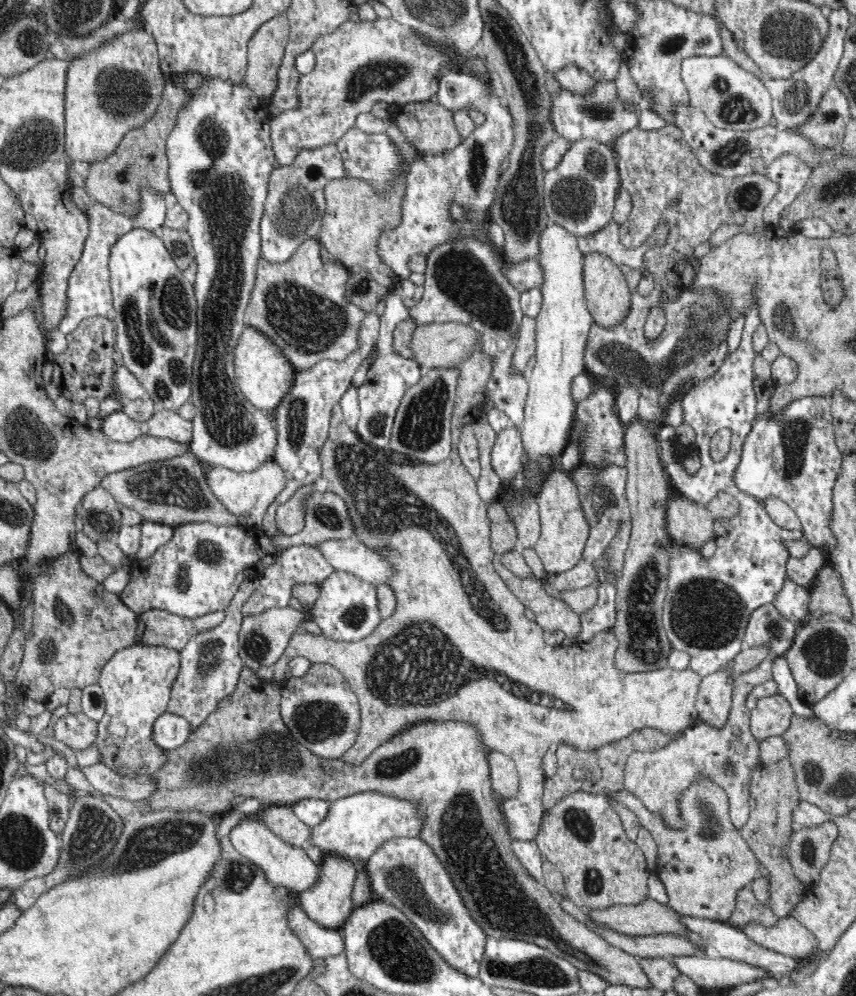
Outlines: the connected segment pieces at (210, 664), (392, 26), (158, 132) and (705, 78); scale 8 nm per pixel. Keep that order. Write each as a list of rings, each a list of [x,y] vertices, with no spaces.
[[[256,580],[246,581],[240,585],[228,608],[224,610],[225,616],[222,622],[218,626],[204,629],[196,636],[192,636],[187,646],[179,653],[180,670],[178,670],[178,678],[172,684],[168,708],[152,726],[154,741],[163,749],[168,751],[184,746],[195,728],[200,726],[219,708],[219,704],[235,691],[243,668],[239,656],[240,628],[247,602],[254,594],[256,586]]]
[[[377,17],[373,22],[367,22],[361,19],[359,23],[353,22],[350,18],[348,19],[349,20],[336,31],[323,35],[319,37],[316,42],[312,42],[310,50],[314,53],[314,68],[312,68],[312,72],[300,76],[300,82],[298,82],[298,95],[300,95],[300,98],[298,98],[298,106],[291,110],[282,110],[283,113],[271,118],[271,143],[275,154],[276,166],[278,167],[292,164],[294,158],[296,158],[296,155],[302,148],[318,148],[326,144],[336,144],[347,130],[355,126],[356,117],[364,113],[370,113],[372,106],[374,106],[376,102],[380,102],[380,100],[382,100],[382,102],[388,102],[389,105],[405,105],[406,103],[423,102],[436,98],[439,89],[439,80],[446,71],[444,65],[456,57],[454,54],[449,54],[449,52],[441,50],[439,46],[427,44],[428,41],[424,41],[416,31],[404,28],[392,17],[389,19]]]
[[[164,86],[160,96],[158,112],[154,112],[154,118],[148,120],[148,124],[140,128],[132,128],[124,134],[114,154],[106,156],[102,162],[92,162],[89,166],[88,179],[84,180],[85,190],[93,201],[107,206],[114,212],[124,216],[136,216],[140,210],[140,193],[138,188],[147,186],[151,190],[157,190],[161,196],[168,196],[168,202],[172,201],[170,185],[168,185],[168,159],[166,156],[166,140],[168,134],[174,130],[176,114],[188,100],[188,93],[181,88]]]
[[[726,55],[684,58],[680,77],[688,91],[690,103],[718,128],[748,131],[765,128],[772,120],[772,97],[763,80],[742,69]]]

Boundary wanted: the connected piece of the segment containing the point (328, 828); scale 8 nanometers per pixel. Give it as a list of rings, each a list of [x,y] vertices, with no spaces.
[[[368,791],[348,795],[347,797],[336,799],[334,802],[329,802],[326,818],[318,826],[310,826],[310,840],[308,840],[307,844],[318,847],[324,854],[336,855],[362,863],[364,860],[370,859],[388,838],[397,836],[397,838],[420,839],[422,826],[424,826],[424,819],[422,819],[422,813],[416,809],[416,803],[392,797],[392,795],[384,795],[378,793],[378,791]]]

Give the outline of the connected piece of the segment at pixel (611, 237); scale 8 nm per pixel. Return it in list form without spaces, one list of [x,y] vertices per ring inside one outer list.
[[[612,219],[606,225],[606,228],[598,230],[594,234],[590,234],[590,236],[583,237],[578,243],[581,255],[584,257],[590,252],[599,252],[611,258],[617,265],[629,264],[633,269],[642,271],[642,276],[651,277],[648,269],[644,269],[646,247],[640,248],[638,253],[625,247],[620,242],[618,226],[619,224]]]

